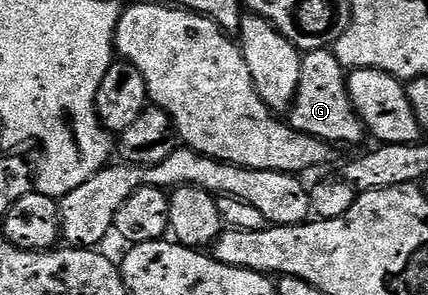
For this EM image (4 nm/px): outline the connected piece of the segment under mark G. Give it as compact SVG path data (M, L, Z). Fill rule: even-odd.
M333 50L307 51L302 56L300 85L294 105L288 112L288 122L294 130L316 137L331 145L347 143L354 147L364 136L364 128L348 93L347 68L335 57Z

